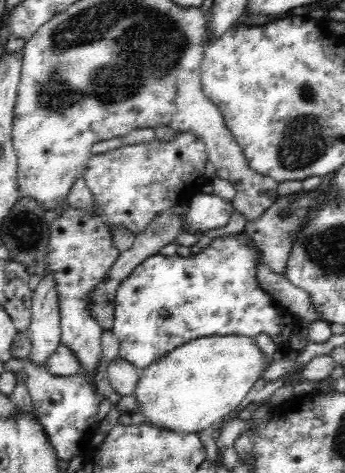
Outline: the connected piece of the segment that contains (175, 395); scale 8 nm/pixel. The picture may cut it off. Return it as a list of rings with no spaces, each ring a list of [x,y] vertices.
[[[241,335],[196,338],[140,370],[133,396],[153,426],[197,433],[234,412],[268,365],[255,339]]]

